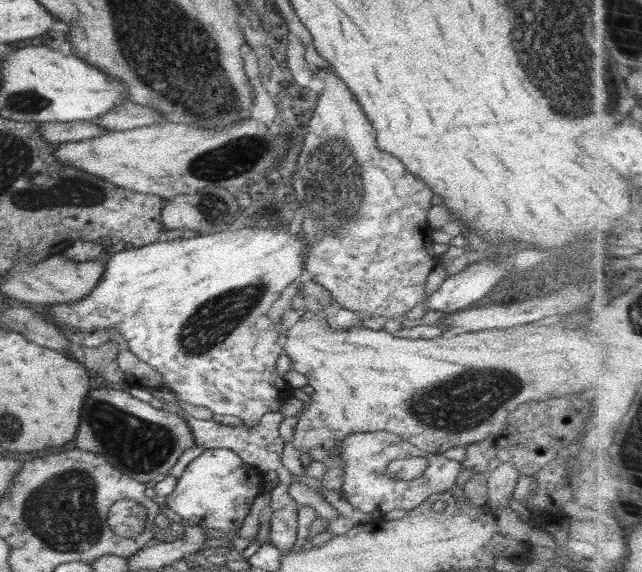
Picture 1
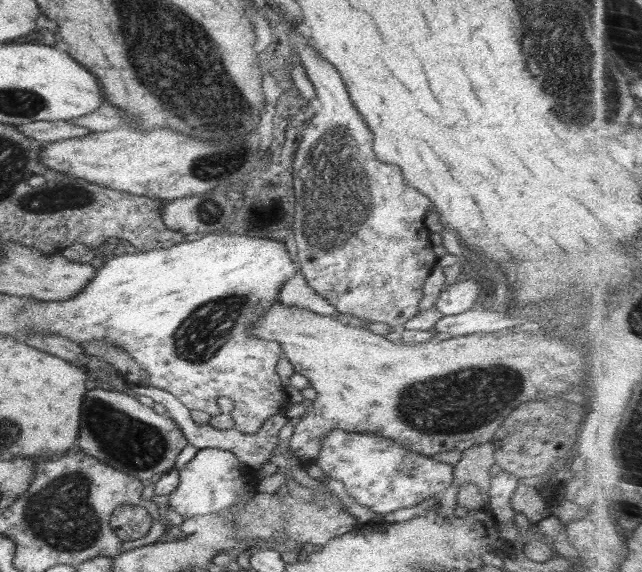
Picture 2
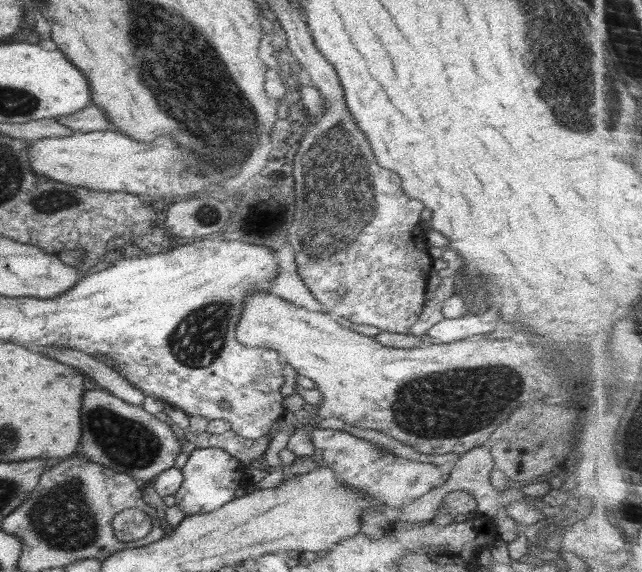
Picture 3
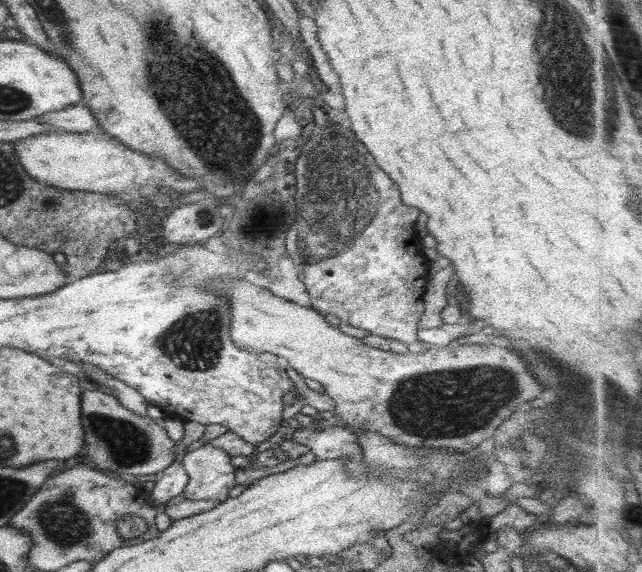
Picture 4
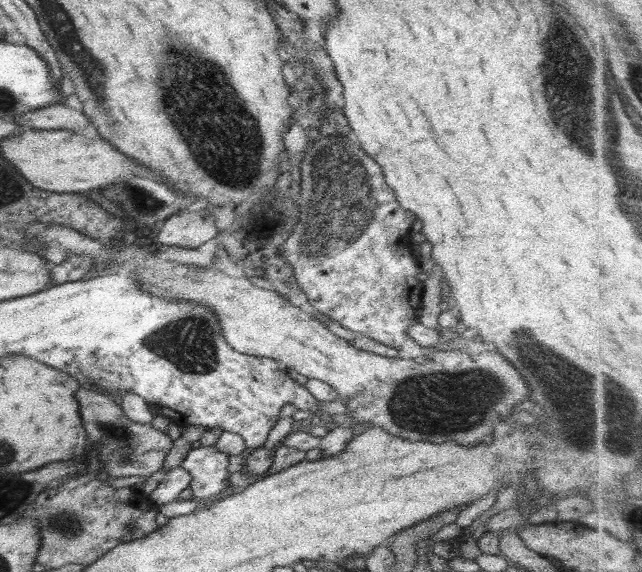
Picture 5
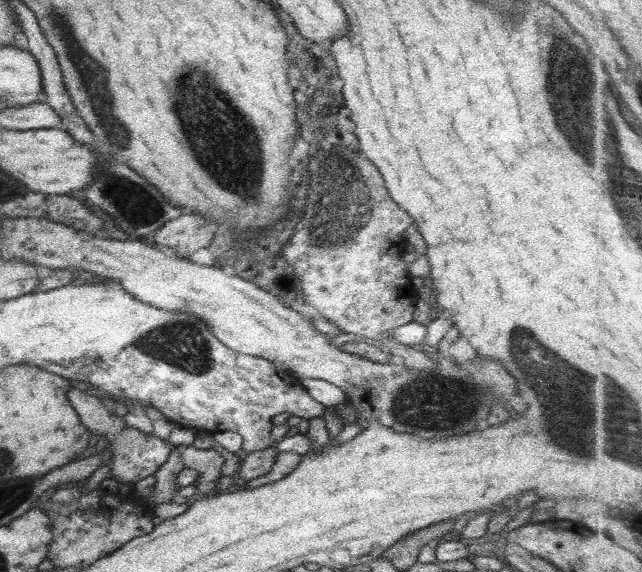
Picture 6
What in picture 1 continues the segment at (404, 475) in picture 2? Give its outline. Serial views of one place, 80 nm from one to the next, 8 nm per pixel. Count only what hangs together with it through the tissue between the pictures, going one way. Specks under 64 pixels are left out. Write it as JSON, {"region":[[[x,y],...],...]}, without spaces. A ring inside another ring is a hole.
{"region":[[[376,431],[354,433],[344,438],[336,445],[341,452],[339,458],[343,462],[343,485],[341,492],[344,498],[354,507],[366,514],[380,516],[395,509],[414,510],[420,506],[431,494],[450,491],[458,478],[461,462],[442,457],[416,448],[393,432]],[[423,456],[428,464],[419,479],[393,479],[387,472],[387,464],[396,458]]]}

